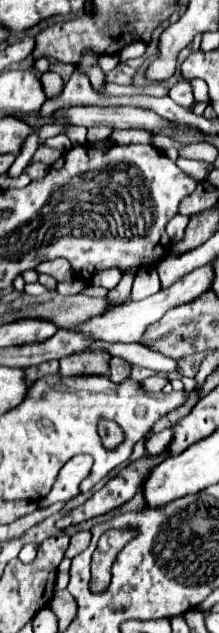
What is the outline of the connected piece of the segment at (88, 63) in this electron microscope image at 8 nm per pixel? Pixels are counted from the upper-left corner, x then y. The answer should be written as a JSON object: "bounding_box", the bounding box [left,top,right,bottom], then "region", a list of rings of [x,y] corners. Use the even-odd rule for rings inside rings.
{"bounding_box":[75,52,106,92],"region":[[[87,52],[75,69],[83,71],[89,77],[96,92],[102,92],[102,86],[104,86],[106,80],[104,80],[104,72],[102,72],[102,68],[98,66],[98,60],[100,60],[100,54]],[[86,54],[88,54],[88,58],[86,58]]]}

